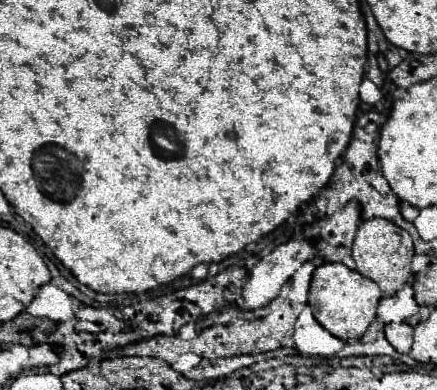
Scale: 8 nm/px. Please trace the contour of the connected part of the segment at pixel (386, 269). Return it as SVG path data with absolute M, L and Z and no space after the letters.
M368 219L358 229L358 235L356 235L356 241L352 247L352 259L354 259L356 271L362 277L366 277L368 281L374 281L384 295L394 295L410 279L414 243L408 237L408 233L404 233L394 223L384 221L384 219Z

